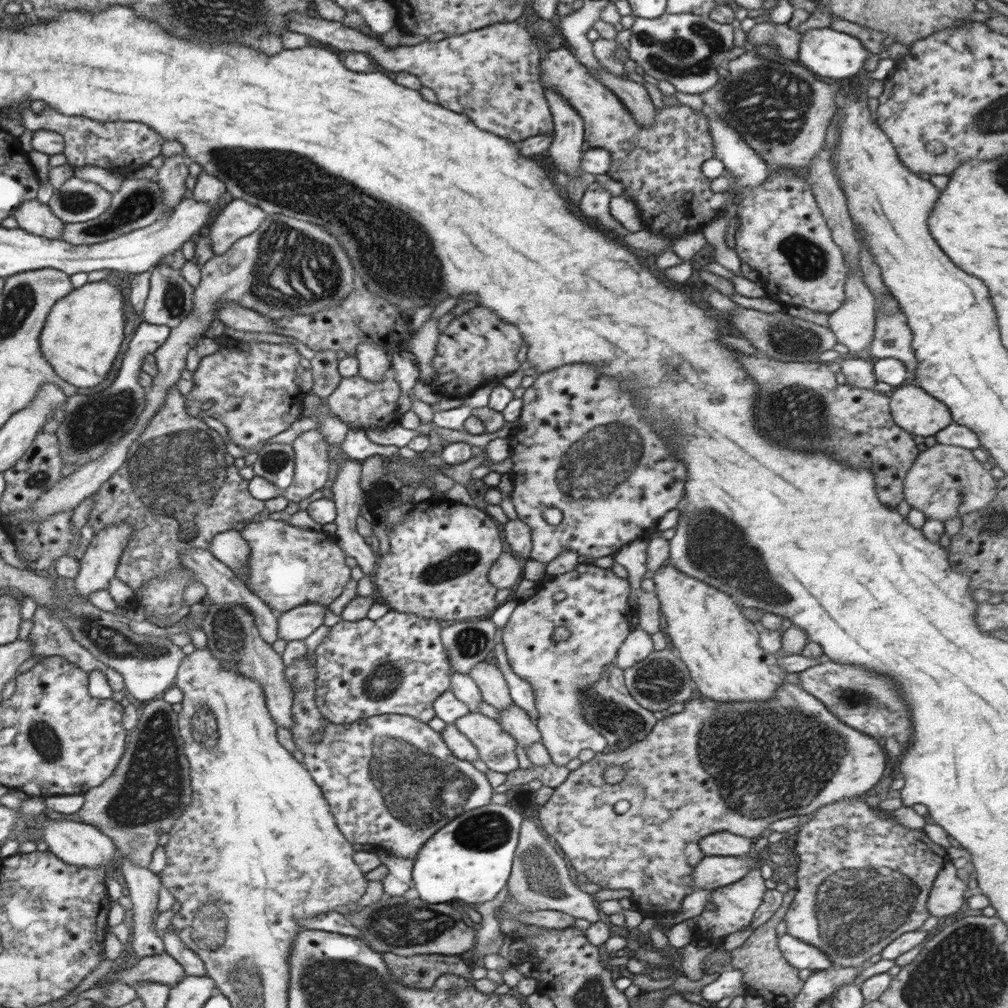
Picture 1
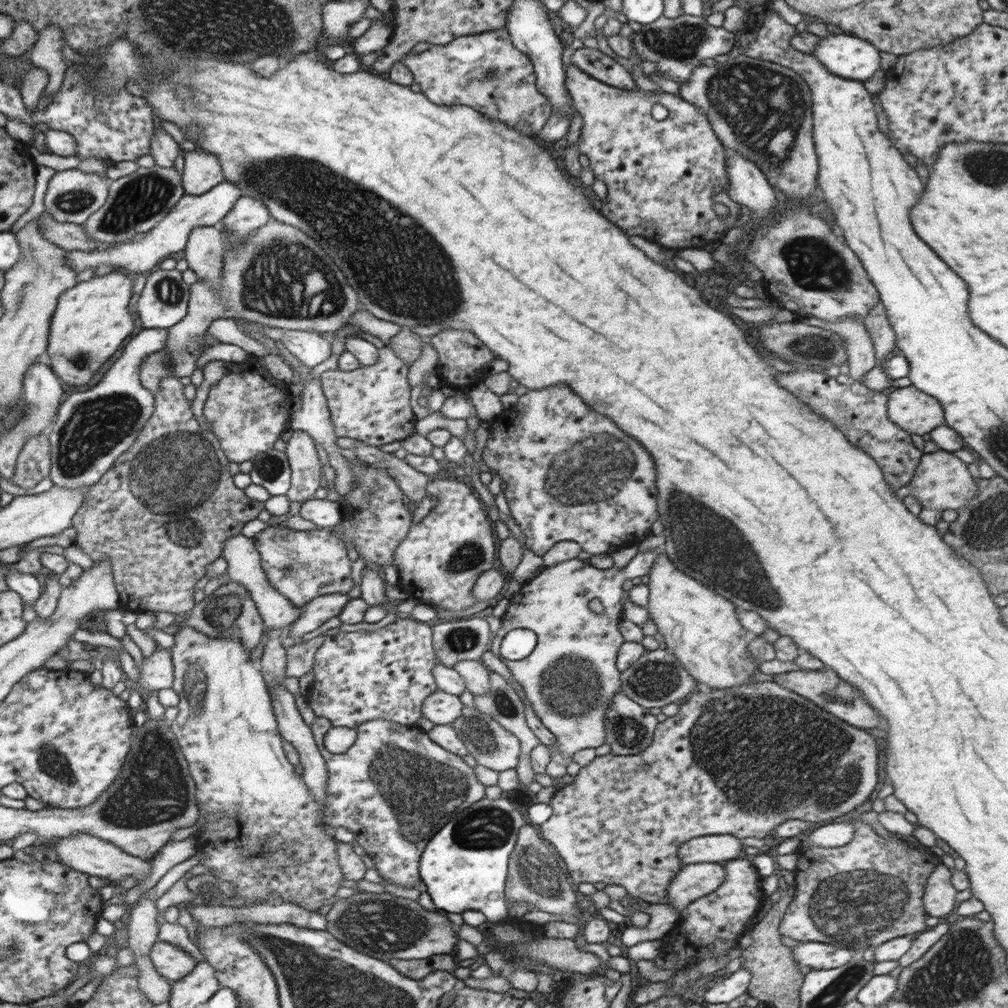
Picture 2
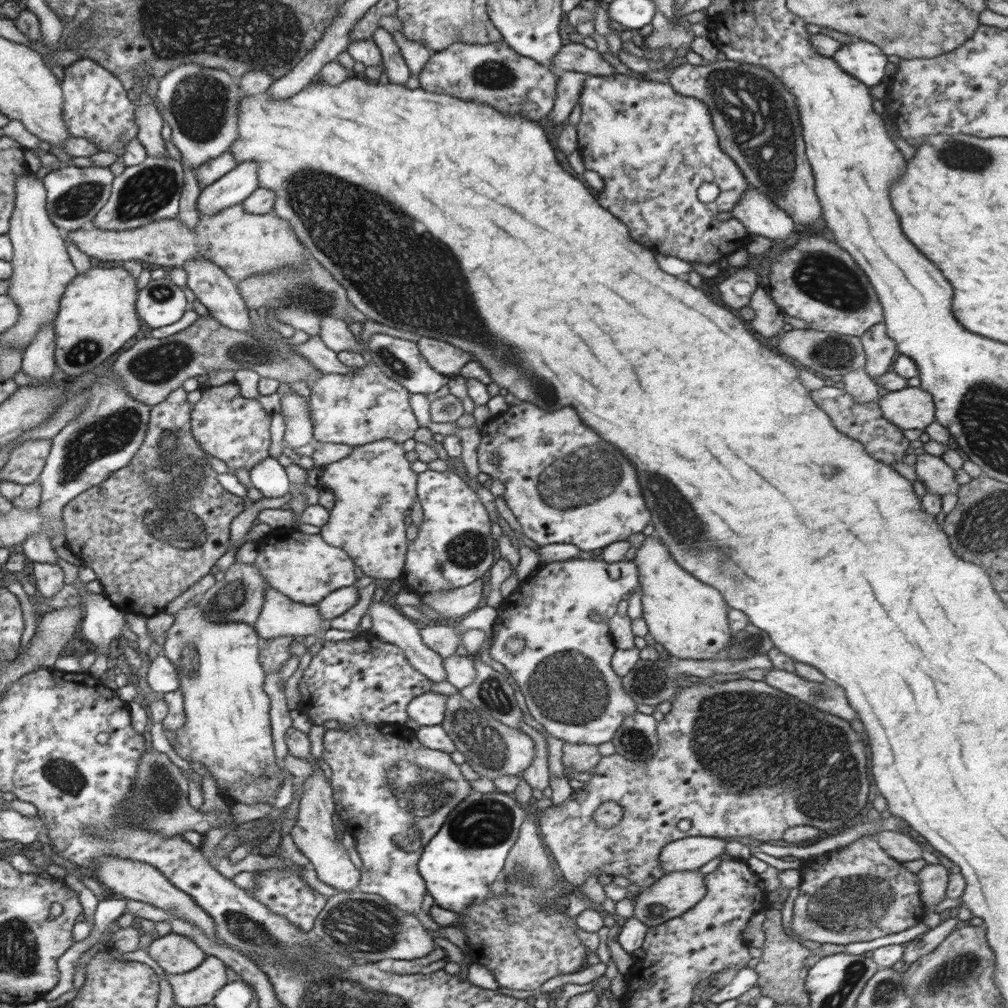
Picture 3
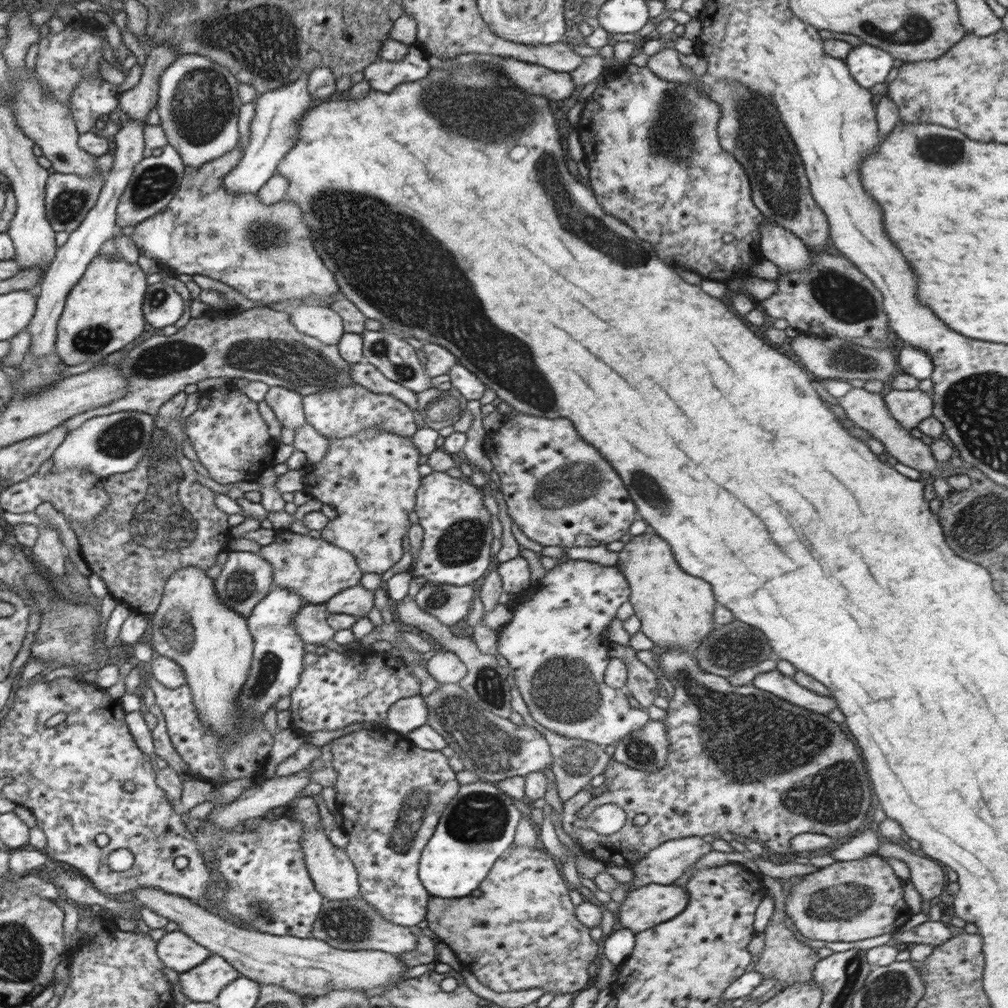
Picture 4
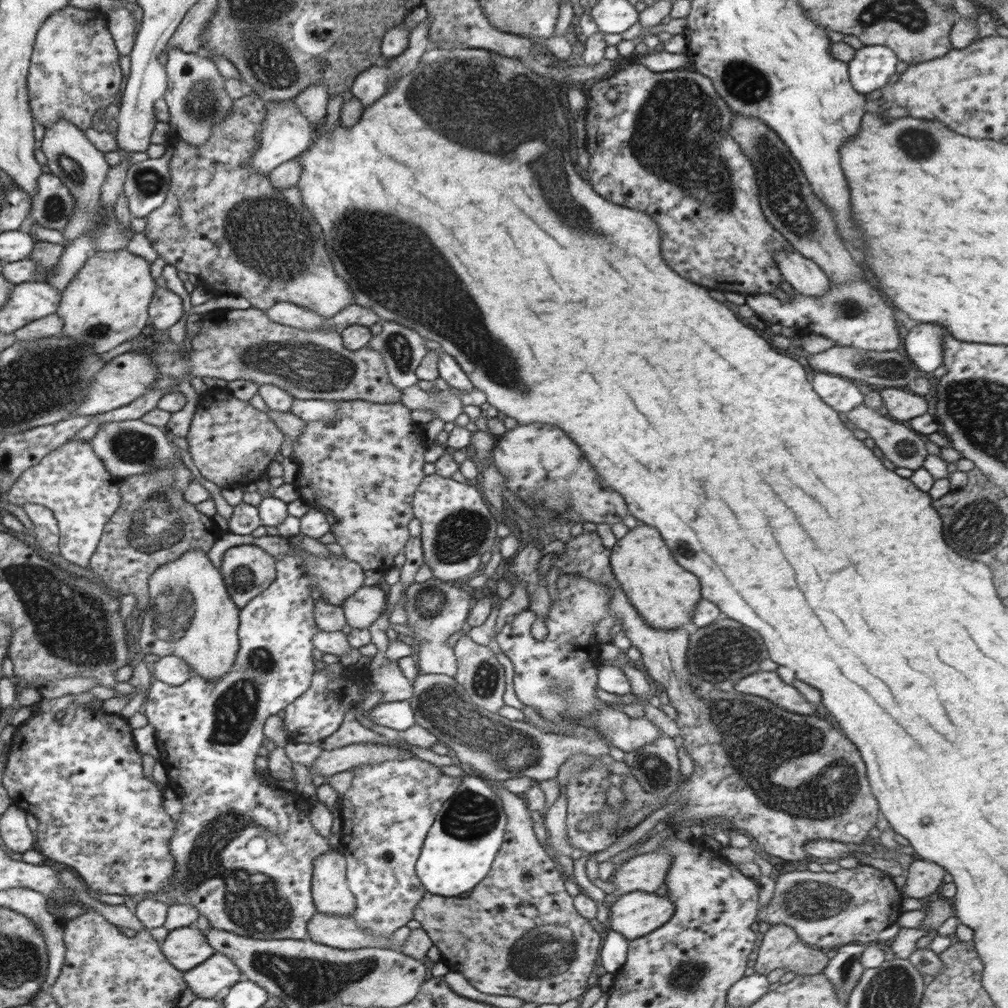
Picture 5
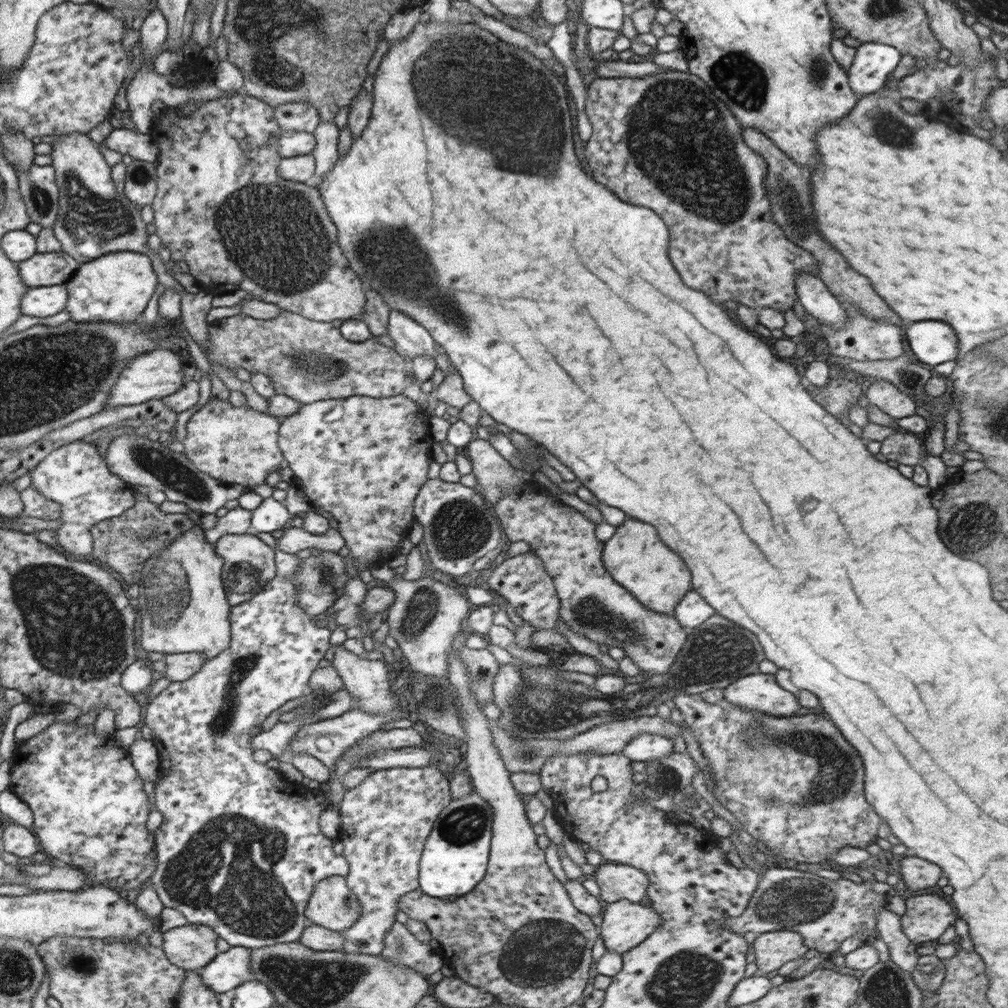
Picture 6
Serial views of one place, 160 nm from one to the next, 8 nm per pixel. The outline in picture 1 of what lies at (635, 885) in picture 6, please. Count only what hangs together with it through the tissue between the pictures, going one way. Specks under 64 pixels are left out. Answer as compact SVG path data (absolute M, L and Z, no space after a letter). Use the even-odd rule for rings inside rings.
M716 832L701 838L703 856L744 856L754 851L754 838L744 838L732 832Z

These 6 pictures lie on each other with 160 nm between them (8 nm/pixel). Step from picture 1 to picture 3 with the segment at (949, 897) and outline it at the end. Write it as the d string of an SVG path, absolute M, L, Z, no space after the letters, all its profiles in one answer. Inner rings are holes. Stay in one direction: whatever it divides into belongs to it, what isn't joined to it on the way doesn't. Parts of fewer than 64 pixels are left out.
M926 865L917 872L919 876L921 901L924 905L930 906L931 910L946 897L946 888L948 887L949 870L943 865Z

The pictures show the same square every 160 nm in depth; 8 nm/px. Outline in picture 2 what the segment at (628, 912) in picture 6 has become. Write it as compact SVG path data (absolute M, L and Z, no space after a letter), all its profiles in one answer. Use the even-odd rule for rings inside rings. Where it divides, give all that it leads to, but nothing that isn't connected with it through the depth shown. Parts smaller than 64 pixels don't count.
M700 862L681 867L669 882L668 900L676 910L715 892L725 881L725 870L718 862Z

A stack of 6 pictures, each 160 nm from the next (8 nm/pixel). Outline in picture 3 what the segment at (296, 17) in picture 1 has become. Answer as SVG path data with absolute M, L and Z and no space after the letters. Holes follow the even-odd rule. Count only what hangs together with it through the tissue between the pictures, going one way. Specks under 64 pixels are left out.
M504 40L494 44L451 44L444 50L433 52L419 74L424 90L484 103L507 115L521 113L533 121L551 113L558 79L557 72L533 58L518 54Z

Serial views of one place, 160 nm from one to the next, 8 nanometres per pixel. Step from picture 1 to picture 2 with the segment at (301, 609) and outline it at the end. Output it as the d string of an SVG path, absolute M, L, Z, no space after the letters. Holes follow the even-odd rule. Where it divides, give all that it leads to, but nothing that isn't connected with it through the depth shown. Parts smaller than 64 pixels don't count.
M348 593L325 594L313 598L301 608L298 621L287 628L290 637L299 641L305 634L315 631L326 621L340 615L350 599Z

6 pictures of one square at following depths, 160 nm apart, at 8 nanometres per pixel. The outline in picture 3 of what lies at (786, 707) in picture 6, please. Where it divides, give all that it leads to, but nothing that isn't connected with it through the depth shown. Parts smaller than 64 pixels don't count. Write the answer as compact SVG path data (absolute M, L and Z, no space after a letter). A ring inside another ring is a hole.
M773 668L766 674L764 682L782 693L848 722L857 718L844 689L834 683L812 682L795 673Z

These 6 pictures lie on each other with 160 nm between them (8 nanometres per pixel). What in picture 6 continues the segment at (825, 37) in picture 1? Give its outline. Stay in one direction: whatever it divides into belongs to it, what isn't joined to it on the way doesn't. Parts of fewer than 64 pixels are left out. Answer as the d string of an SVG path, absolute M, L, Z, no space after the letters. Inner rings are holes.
M865 42L855 52L850 70L847 70L850 88L858 96L876 93L880 88L886 86L886 80L891 76L893 70L898 66L901 52L886 43Z

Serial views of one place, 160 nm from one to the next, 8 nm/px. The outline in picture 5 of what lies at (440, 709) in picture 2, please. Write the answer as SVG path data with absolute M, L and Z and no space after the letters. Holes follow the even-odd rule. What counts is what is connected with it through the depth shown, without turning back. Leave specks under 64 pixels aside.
M406 700L382 703L372 707L365 715L372 723L375 722L375 724L386 726L386 728L394 728L400 732L416 725L414 709Z

